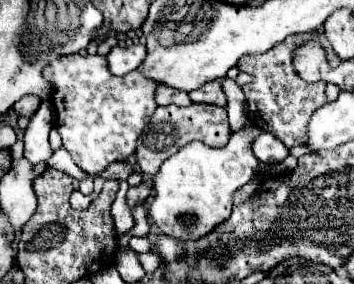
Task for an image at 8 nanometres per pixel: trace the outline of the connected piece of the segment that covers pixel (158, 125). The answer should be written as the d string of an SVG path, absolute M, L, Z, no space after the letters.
M167 104L167 106L159 106L151 118L151 122L145 126L143 134L139 136L137 142L137 164L141 168L143 174L153 176L155 170L159 170L161 162L167 160L171 154L175 154L175 150L179 150L179 146L183 146L185 142L191 140L199 140L207 146L215 146L221 148L229 142L229 122L227 122L227 112L225 108L219 108L215 104L191 104L187 108L183 106L175 106L175 104Z

